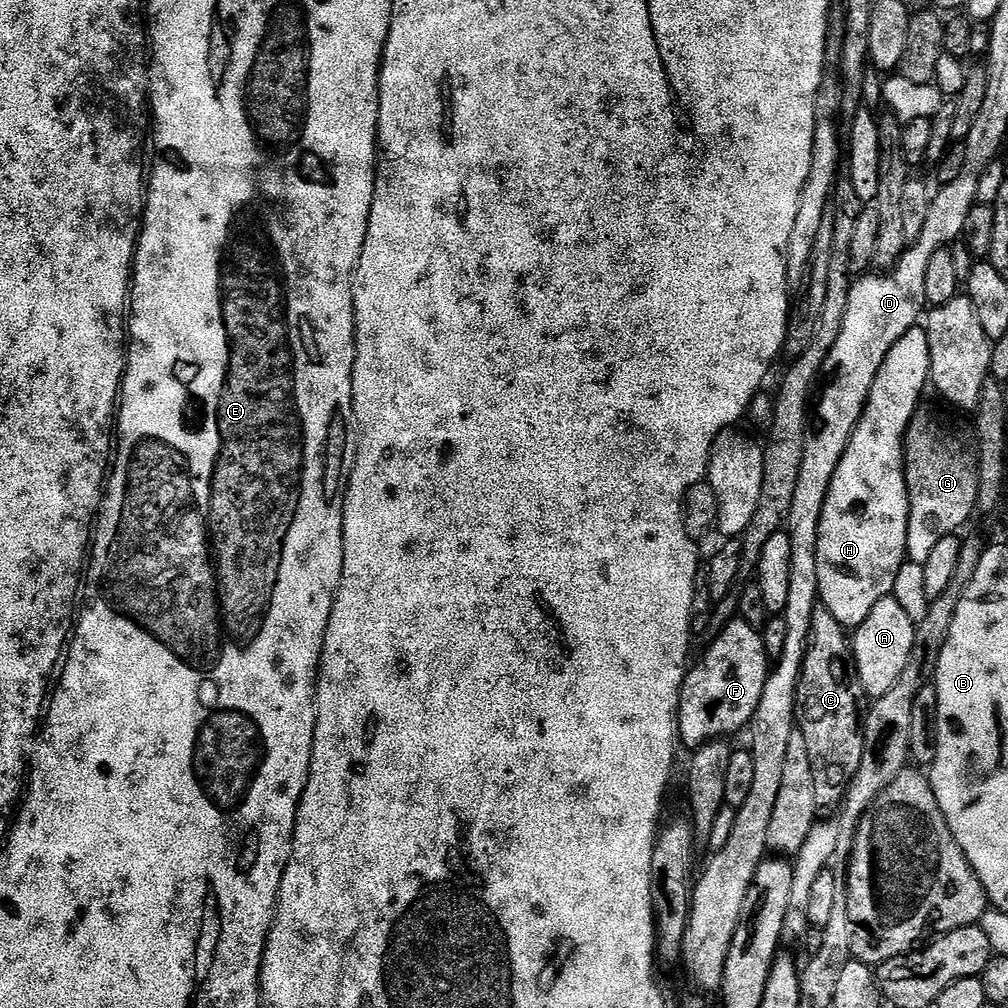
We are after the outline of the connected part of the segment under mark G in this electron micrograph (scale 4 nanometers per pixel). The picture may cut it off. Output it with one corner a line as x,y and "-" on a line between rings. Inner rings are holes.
917,414
908,425
906,437
908,482
908,555
914,564
924,564
942,538
959,533
960,527
977,511
979,474
977,457
967,452
942,425

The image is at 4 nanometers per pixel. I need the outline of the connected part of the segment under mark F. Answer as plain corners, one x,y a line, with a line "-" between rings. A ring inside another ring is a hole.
733,618
719,629
716,641
709,646
701,658
700,664
693,663
684,678
684,688
680,692
680,730
678,740
688,750
695,750
710,740
732,738
735,732
749,727
758,710
758,702
762,702
762,690
766,690
766,682
770,671
770,653
764,644
761,629
748,625
741,618

